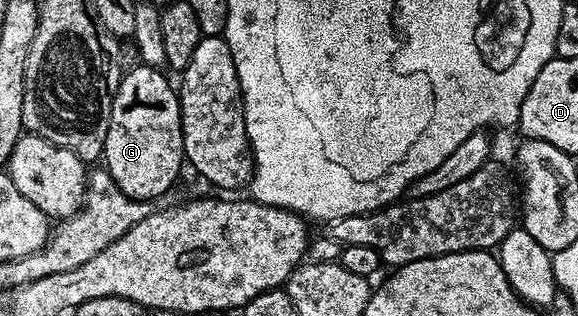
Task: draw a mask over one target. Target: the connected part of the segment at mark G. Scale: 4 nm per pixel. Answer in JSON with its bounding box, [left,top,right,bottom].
[102,63,185,202]

